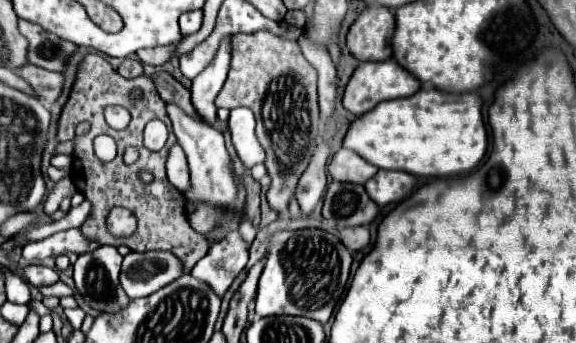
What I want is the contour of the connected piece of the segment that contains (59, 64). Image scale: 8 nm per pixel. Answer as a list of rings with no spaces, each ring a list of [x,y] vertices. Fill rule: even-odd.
[[[19,19],[19,31],[29,41],[29,63],[49,69],[49,71],[63,71],[69,57],[77,51],[77,45],[71,41],[61,41],[57,35],[41,29],[37,23],[29,23]]]

